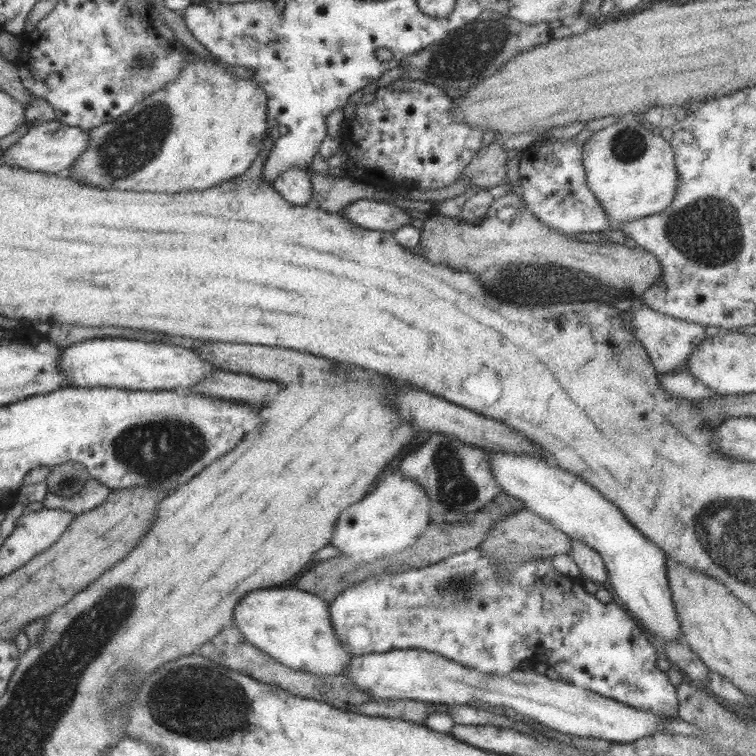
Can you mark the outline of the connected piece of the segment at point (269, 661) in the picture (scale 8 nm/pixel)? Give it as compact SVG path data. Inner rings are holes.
M233 625L225 626L209 642L204 642L199 646L199 654L209 658L209 660L215 660L219 664L225 664L231 670L247 674L247 676L263 682L263 684L279 686L279 688L283 688L283 690L295 694L295 696L321 701L339 710L353 711L357 705L371 699L369 693L363 693L361 689L357 689L343 674L319 674L317 676L317 674L300 672L299 670L279 664L268 654L261 652L250 642L247 642L243 633L239 632L239 629Z

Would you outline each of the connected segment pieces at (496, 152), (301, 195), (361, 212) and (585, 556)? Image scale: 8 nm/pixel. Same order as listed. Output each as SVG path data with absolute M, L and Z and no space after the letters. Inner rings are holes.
M495 138L492 142L487 144L486 147L482 146L477 150L477 152L475 152L475 156L471 158L469 164L466 166L463 174L459 176L459 178L469 178L469 188L478 187L480 190L491 189L492 187L503 185L505 182L507 183L505 175L505 164L508 162L505 157L507 150L503 149L503 145L501 145L499 141L500 138Z
M291 167L279 173L272 181L271 188L283 199L294 205L305 205L312 194L310 176L301 167Z
M355 200L340 211L351 223L367 230L393 231L409 224L409 214L398 207L398 202Z
M569 536L569 555L580 570L580 577L594 582L598 588L607 587L607 571L603 559L588 546Z

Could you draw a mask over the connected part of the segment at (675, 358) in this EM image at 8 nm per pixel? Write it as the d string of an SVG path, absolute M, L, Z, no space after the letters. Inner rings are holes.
M636 303L629 308L630 322L633 324L633 336L646 350L647 356L657 373L671 374L685 369L685 362L705 337L704 326L683 319L676 319L654 310L647 305Z

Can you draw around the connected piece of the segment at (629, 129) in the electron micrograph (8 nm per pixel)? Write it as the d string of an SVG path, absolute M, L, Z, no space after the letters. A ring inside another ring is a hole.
M620 118L593 133L581 147L586 184L607 213L608 230L617 230L625 222L661 212L675 197L680 184L673 149L661 135L655 136L636 118Z

